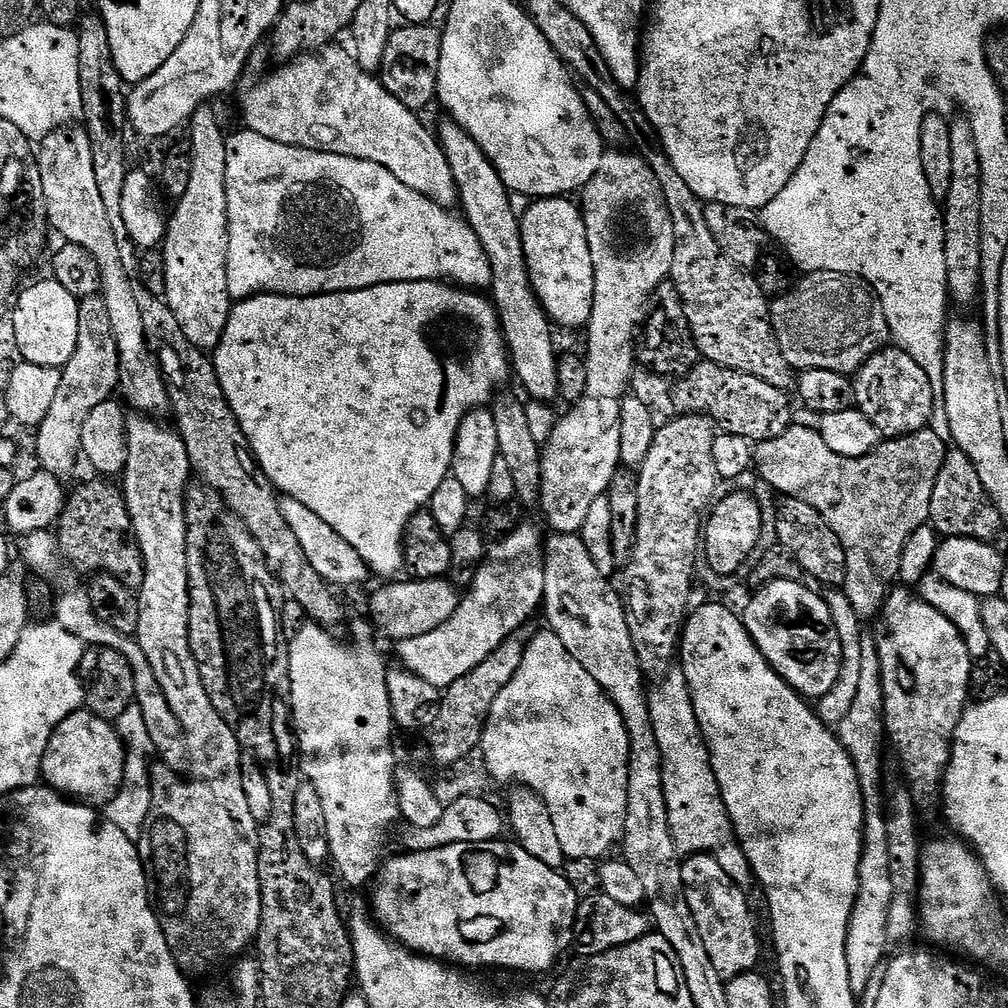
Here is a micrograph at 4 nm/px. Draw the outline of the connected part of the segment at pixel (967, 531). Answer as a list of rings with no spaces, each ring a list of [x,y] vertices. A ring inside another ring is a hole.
[[[955,446],[949,447],[946,458],[942,462],[942,470],[938,474],[938,482],[934,482],[934,498],[930,502],[930,524],[947,538],[970,538],[971,540],[995,541],[1004,520],[1000,517],[1000,508],[995,504],[993,493],[982,486],[978,478],[978,470],[974,470],[974,462],[962,454]]]

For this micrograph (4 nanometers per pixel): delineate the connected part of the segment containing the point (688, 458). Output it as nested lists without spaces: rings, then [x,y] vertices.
[[[684,414],[679,418],[681,420],[672,420],[665,428],[664,425],[657,427],[656,437],[650,446],[650,454],[646,454],[643,464],[638,469],[640,480],[638,478],[635,481],[636,497],[638,498],[638,530],[636,531],[636,547],[632,550],[630,565],[632,564],[632,580],[634,583],[640,585],[637,588],[630,589],[628,596],[626,592],[626,611],[628,613],[628,625],[630,626],[630,638],[634,642],[634,650],[638,654],[641,665],[648,670],[666,667],[668,659],[671,656],[673,659],[673,656],[677,653],[680,633],[682,631],[681,625],[683,625],[690,612],[688,603],[692,600],[692,579],[696,576],[696,556],[698,560],[698,553],[702,548],[702,517],[709,511],[710,505],[717,495],[716,484],[718,485],[718,477],[714,470],[714,442],[718,435],[717,429],[711,420],[701,415],[689,416]]]

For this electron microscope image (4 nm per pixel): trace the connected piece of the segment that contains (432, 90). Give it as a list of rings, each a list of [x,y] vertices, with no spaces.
[[[408,24],[403,27],[396,26],[392,29],[380,63],[378,79],[391,96],[402,102],[402,106],[420,114],[431,100],[433,103],[437,99],[436,83],[442,54],[442,32],[439,27],[432,28],[428,24]]]

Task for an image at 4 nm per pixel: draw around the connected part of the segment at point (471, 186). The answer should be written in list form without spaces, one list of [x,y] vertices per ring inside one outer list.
[[[444,118],[440,124],[440,132],[438,131],[438,139],[440,149],[444,151],[446,162],[450,166],[450,174],[456,183],[459,207],[464,207],[463,219],[474,230],[478,242],[482,242],[482,250],[486,250],[486,258],[490,258],[492,267],[490,299],[496,305],[496,312],[500,315],[500,327],[504,330],[504,342],[508,346],[511,371],[520,379],[521,386],[528,391],[529,401],[551,405],[551,400],[555,401],[560,394],[558,366],[556,365],[558,351],[556,352],[555,346],[552,345],[554,328],[544,308],[536,299],[536,293],[532,291],[532,283],[528,279],[528,259],[524,256],[524,247],[520,237],[521,217],[512,209],[513,197],[502,182],[496,167],[489,162],[487,154],[478,146],[478,142],[474,142],[474,138],[466,134],[466,130],[459,128],[455,120]]]

